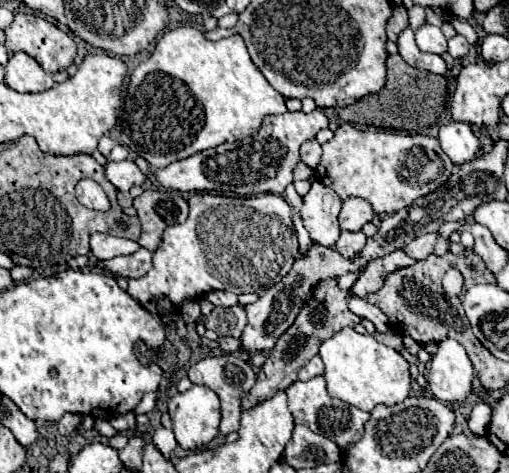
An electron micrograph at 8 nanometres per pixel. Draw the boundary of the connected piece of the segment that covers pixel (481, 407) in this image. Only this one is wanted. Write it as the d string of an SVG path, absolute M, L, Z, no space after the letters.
M477 402L473 406L473 412L469 416L469 428L473 434L477 436L485 436L487 434L487 428L489 428L489 420L493 416L493 408L485 402Z

